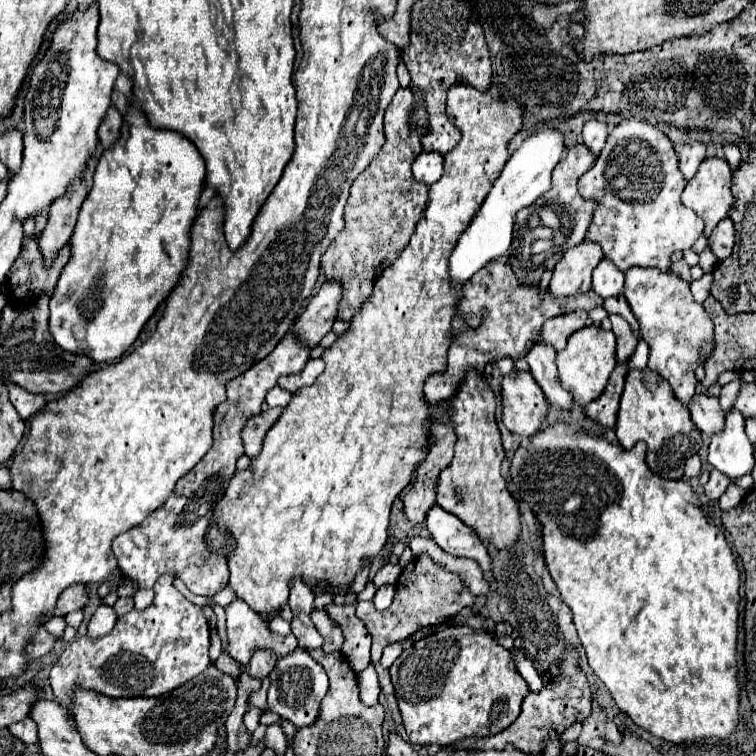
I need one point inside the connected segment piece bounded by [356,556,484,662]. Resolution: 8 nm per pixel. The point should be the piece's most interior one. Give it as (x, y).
(426, 595)

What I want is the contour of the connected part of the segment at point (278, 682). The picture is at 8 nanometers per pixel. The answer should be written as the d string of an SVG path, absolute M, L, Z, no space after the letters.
M296 648L292 654L276 660L274 670L270 672L268 688L268 710L290 720L294 726L308 726L318 716L320 700L328 690L328 676L324 668L302 648Z

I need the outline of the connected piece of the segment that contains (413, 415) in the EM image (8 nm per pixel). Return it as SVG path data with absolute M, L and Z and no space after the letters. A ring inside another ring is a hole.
M454 84L448 90L448 100L446 100L446 114L450 118L450 122L462 132L460 142L444 156L444 174L440 176L438 182L434 182L428 190L428 202L426 202L426 210L422 214L422 218L418 220L414 234L410 238L410 242L406 244L406 248L400 252L400 256L380 274L380 278L374 282L374 290L372 294L364 300L364 304L360 306L360 310L354 314L354 318L350 320L350 328L338 336L338 340L324 350L322 360L326 364L324 372L316 378L316 382L308 388L302 388L294 394L292 402L284 408L282 416L278 418L278 422L268 430L262 450L260 454L252 460L252 464L246 470L236 470L236 474L232 476L226 494L222 496L222 500L216 504L208 534L206 534L206 544L210 550L222 550L226 546L226 538L232 536L234 538L234 548L228 554L228 568L230 568L230 578L228 578L228 586L234 590L236 598L244 600L256 614L260 616L276 616L282 608L282 604L288 602L288 594L290 594L290 580L300 578L302 582L308 582L308 588L312 592L316 592L316 586L324 580L328 582L328 592L336 596L336 592L346 592L348 586L354 582L356 574L372 564L374 556L380 554L380 550L384 548L386 540L388 540L388 522L390 522L390 508L392 502L396 500L396 496L408 486L412 472L416 468L416 464L424 458L426 446L428 446L428 438L426 438L426 430L424 426L430 422L430 410L428 404L424 400L422 394L422 386L426 382L428 376L442 372L444 370L444 362L446 362L446 350L450 346L450 338L452 338L452 318L456 316L456 302L458 296L452 292L450 288L450 276L448 276L448 256L454 250L460 234L464 232L464 228L470 224L474 212L480 208L480 202L484 202L488 190L492 188L492 182L496 180L496 176L500 174L504 162L508 160L508 140L520 130L522 124L522 108L512 102L510 98L494 98L490 92L480 92L476 88L472 88L470 84Z

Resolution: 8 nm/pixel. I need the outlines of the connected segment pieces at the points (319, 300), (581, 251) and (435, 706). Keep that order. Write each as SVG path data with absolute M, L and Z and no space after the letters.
M324 282L316 296L310 298L306 310L292 326L292 334L304 346L318 346L318 342L332 330L340 300L340 284Z
M588 240L566 250L564 258L554 268L548 288L550 294L564 298L588 292L592 288L592 270L600 264L602 258L604 254L600 246Z
M450 626L450 628L444 628L444 630L438 630L438 632L432 632L430 636L422 638L420 642L414 642L408 650L402 652L402 656L392 664L390 668L390 676L392 676L392 684L396 688L396 698L398 698L398 706L400 706L400 714L402 714L402 720L404 720L404 728L406 728L406 734L410 738L412 744L420 744L420 746L440 746L440 748L446 748L458 740L464 740L464 738L486 738L486 736L492 736L492 734L498 734L500 730L508 728L518 716L520 716L520 710L522 710L522 700L524 696L530 692L526 680L518 674L514 662L512 662L512 656L510 652L500 646L490 634L484 634L484 632L478 632L478 630L472 630L470 626Z

